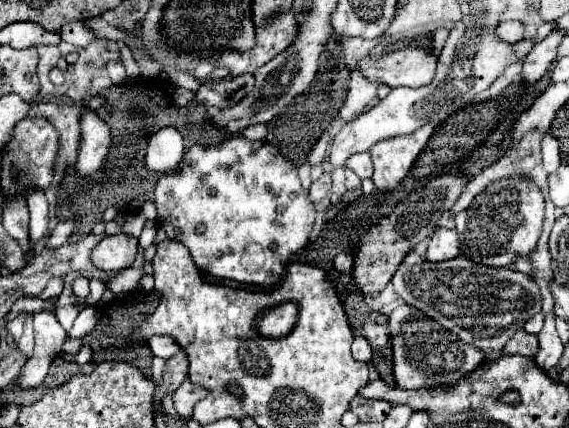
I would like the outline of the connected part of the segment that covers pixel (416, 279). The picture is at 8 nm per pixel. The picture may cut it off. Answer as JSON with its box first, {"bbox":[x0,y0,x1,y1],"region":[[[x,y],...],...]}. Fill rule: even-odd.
{"bbox":[393,252,541,346],"region":[[[411,252],[395,272],[393,286],[409,306],[437,320],[443,328],[471,346],[475,346],[475,328],[485,336],[493,336],[509,326],[523,328],[523,324],[541,310],[539,288],[529,276],[509,268],[487,268],[465,256],[457,256],[443,264],[431,264]]]}

